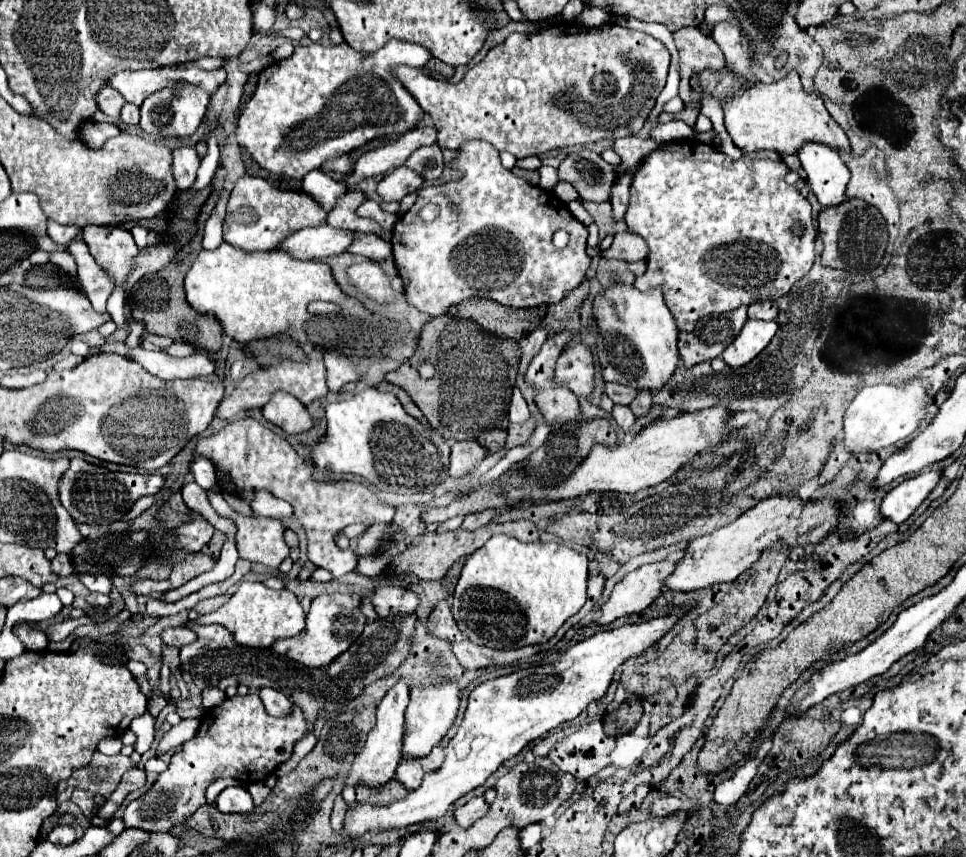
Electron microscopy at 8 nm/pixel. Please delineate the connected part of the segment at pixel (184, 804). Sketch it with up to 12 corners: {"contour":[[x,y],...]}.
{"contour":[[257,694],[205,712],[125,826],[169,832],[225,776],[263,782],[307,722]]}

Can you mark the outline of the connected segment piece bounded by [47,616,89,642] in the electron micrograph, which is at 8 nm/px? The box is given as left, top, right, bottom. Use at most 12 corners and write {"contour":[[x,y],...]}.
{"contour":[[87,616],[65,620],[47,628],[49,642],[65,640],[77,626],[89,622]]}

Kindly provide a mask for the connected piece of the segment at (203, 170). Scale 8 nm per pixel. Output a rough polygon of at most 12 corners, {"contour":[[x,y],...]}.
{"contour":[[217,132],[209,134],[209,152],[201,160],[193,190],[203,190],[219,166]]}

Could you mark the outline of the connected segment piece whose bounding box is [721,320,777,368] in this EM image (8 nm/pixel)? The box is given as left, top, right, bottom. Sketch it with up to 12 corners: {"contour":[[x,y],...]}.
{"contour":[[747,320],[721,358],[751,362],[775,336],[777,322]]}

